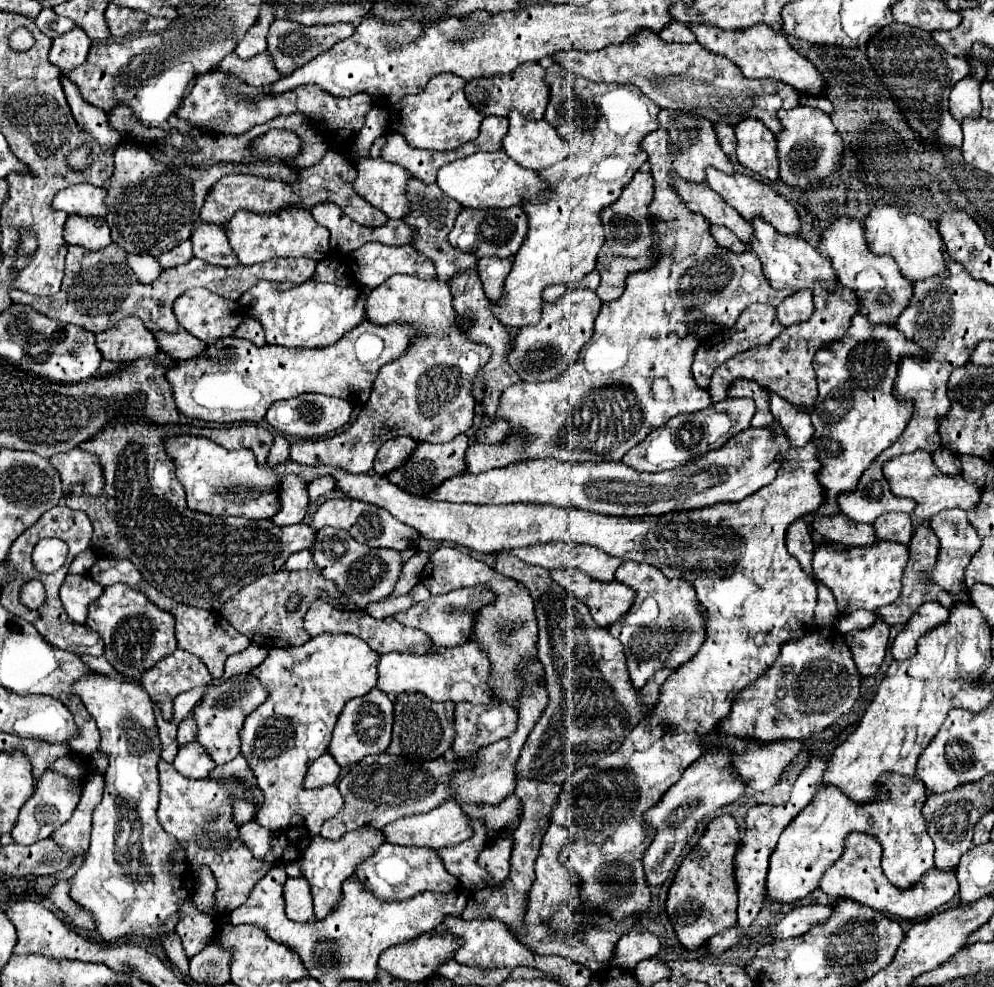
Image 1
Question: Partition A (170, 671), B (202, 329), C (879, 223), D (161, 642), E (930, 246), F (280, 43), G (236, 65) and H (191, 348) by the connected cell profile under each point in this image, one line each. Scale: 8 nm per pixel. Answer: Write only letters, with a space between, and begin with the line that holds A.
A
B
C E
D
F
G
H

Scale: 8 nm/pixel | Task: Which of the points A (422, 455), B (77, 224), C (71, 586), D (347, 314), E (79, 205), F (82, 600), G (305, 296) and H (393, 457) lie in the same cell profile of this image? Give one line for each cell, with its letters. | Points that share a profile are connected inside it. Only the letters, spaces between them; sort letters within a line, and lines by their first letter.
A
B
C F
D G
E
H

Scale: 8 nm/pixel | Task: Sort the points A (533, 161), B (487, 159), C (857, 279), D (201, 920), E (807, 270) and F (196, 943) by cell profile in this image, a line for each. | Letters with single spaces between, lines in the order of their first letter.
A
B
C
D F
E

